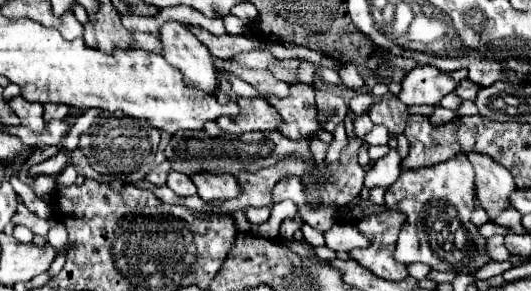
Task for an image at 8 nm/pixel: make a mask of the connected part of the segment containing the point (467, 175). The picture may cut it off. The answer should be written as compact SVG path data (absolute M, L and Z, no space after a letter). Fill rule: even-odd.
M457 154L457 158L449 158L449 162L441 162L437 166L425 166L421 170L403 170L401 176L397 178L397 182L387 188L385 206L389 206L391 210L397 210L397 212L405 212L405 214L431 212L433 198L451 204L457 210L459 222L467 230L465 240L456 241L453 234L453 245L466 247L469 238L469 244L473 244L475 250L481 252L483 250L483 238L479 236L477 226L473 226L469 222L471 212L475 210L475 182L473 182L473 168L471 168L471 164L469 164L465 154ZM423 202L427 202L427 204L423 204Z

